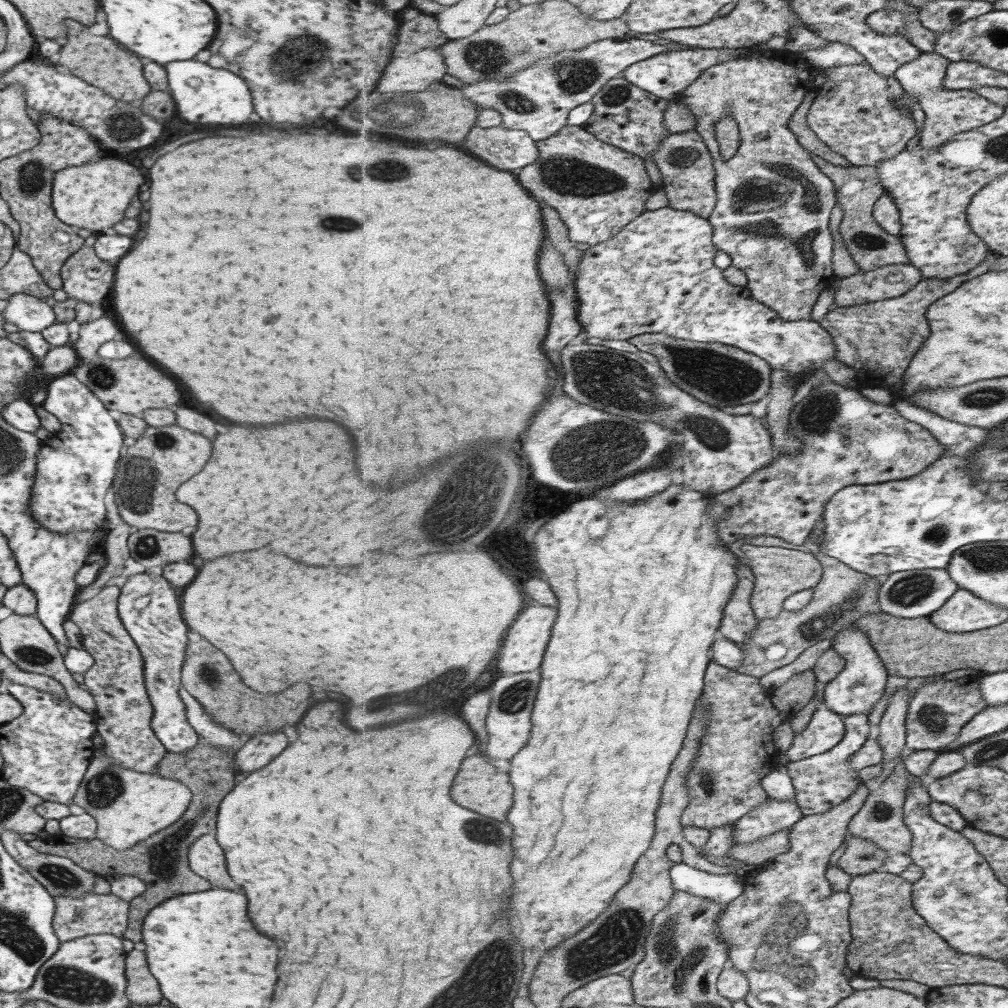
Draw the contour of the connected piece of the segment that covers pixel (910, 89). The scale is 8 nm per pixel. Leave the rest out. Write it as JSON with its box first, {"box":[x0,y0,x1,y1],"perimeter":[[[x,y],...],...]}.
{"box":[896,52,1006,149],"perimeter":[[[922,52],[917,60],[904,64],[897,70],[896,77],[900,80],[907,93],[918,100],[919,107],[925,112],[925,124],[919,132],[919,142],[926,148],[938,149],[949,142],[957,133],[966,133],[970,129],[995,122],[1006,113],[1006,108],[996,105],[976,90],[949,90],[944,87],[944,78],[951,61],[937,52]]]}

